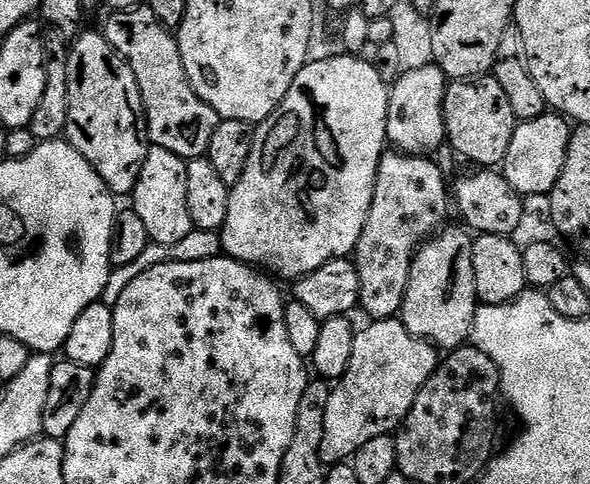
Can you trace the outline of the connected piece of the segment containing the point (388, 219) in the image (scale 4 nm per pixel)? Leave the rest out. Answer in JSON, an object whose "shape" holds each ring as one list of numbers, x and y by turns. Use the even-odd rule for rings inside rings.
{"shape":[[386,151,375,175,375,191,371,199,371,211,367,211,367,223,363,223,363,235,355,250,355,264,359,271,361,304,366,318,388,321,396,318,405,302,407,279,411,275,411,263,417,250,446,224,445,216,451,213,451,189,445,186,445,173,429,157,416,157,400,151]]}

